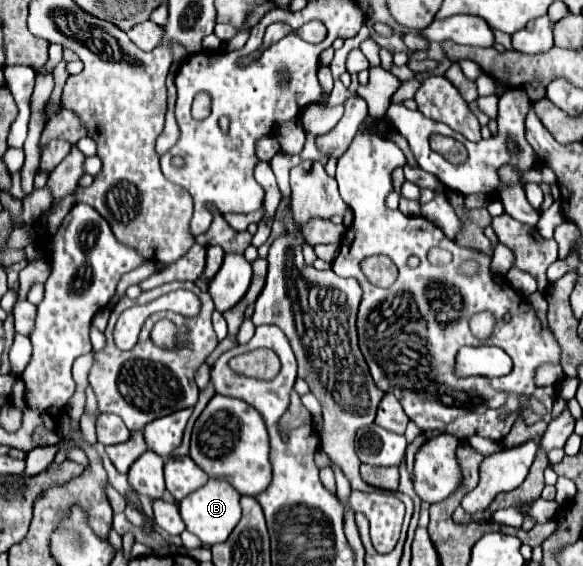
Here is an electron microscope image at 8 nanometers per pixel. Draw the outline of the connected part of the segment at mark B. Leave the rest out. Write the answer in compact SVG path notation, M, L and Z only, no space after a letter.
M209 479L203 487L199 487L197 491L193 491L191 495L187 495L181 503L179 503L179 513L187 525L187 529L197 535L201 539L201 543L205 545L215 545L215 543L223 543L231 531L235 529L235 525L241 519L241 503L239 503L241 495L223 479Z

